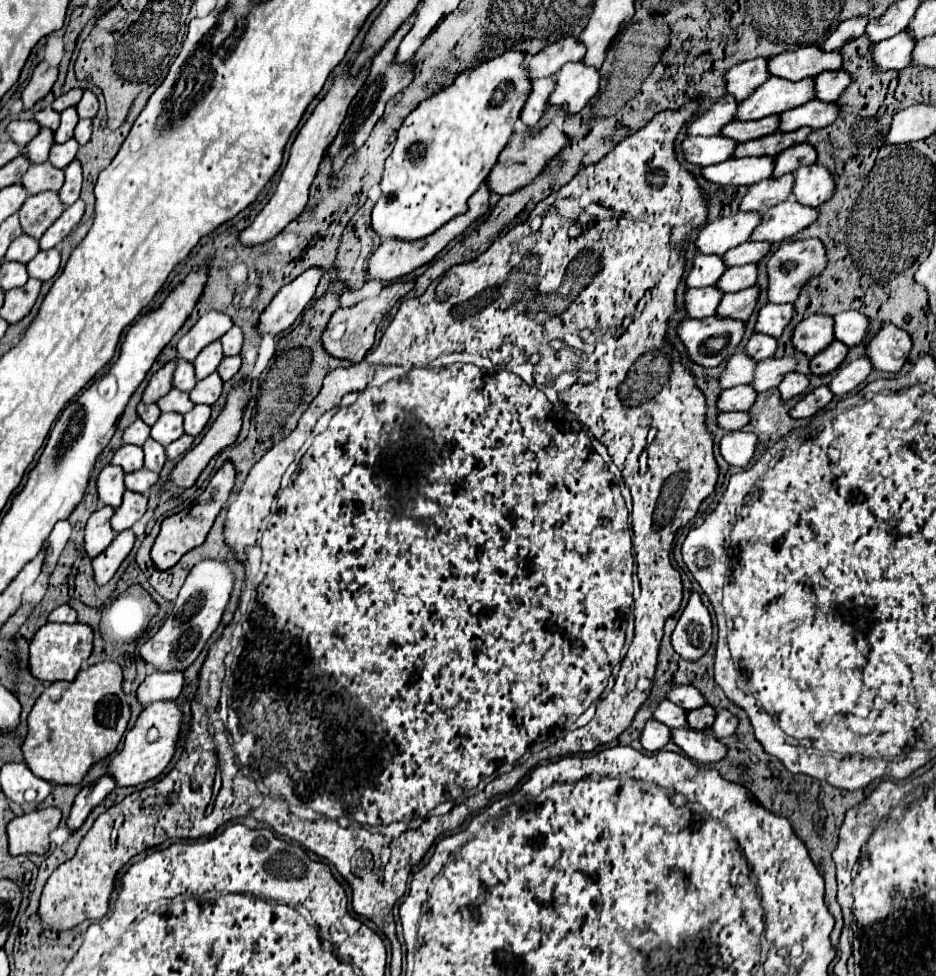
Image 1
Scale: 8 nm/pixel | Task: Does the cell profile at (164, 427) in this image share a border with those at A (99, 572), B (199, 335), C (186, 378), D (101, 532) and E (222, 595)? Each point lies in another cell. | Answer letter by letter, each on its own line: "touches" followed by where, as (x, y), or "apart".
A: apart
B: apart
C: apart
D: apart
E: apart

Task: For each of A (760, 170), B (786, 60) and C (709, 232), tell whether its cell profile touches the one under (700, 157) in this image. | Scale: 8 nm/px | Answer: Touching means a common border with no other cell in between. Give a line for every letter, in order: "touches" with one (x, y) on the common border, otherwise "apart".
A: touches (717, 162)
B: apart
C: apart

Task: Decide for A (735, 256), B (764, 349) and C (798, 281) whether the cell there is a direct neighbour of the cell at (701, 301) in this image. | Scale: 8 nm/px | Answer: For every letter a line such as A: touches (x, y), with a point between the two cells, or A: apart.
A: apart
B: apart
C: apart

